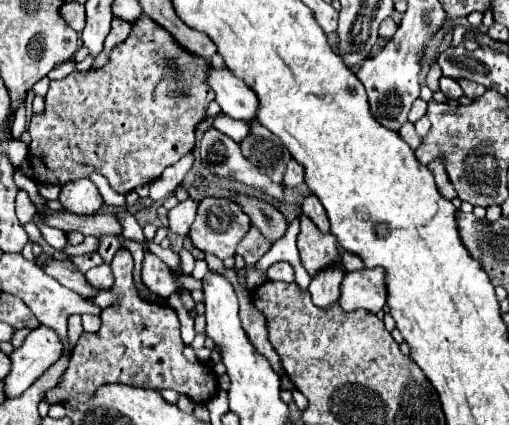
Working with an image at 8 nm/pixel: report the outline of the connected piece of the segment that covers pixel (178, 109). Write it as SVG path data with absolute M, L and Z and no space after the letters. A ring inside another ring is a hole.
M150 17L140 19L140 23L134 23L134 25L132 25L130 37L128 37L124 43L120 43L118 47L112 49L112 55L110 55L108 65L104 65L104 67L98 69L98 71L82 71L82 73L80 73L80 71L74 71L74 73L70 73L68 77L64 77L62 81L52 81L52 83L50 83L50 91L48 91L48 95L46 95L46 109L44 109L44 113L34 115L32 121L30 121L30 127L28 127L30 137L32 137L32 143L30 143L30 149L28 149L28 161L32 163L32 167L34 167L34 171L36 171L34 181L36 181L36 183L46 183L46 185L58 185L58 187L62 187L62 185L66 185L68 181L76 181L76 179L88 177L88 173L92 173L92 171L98 171L98 173L102 173L102 175L108 179L108 183L110 183L110 187L112 187L114 191L124 193L124 195L130 193L130 191L134 191L134 189L140 187L140 185L152 183L154 179L160 177L160 173L162 173L166 167L174 165L174 163L180 161L188 151L194 149L194 131L196 131L196 125L200 123L200 119L204 117L204 111L208 109L210 101L214 99L212 89L210 89L208 83L204 81L204 71L206 71L206 67L208 67L208 61L206 61L206 59L200 59L198 55L192 55L192 53L186 51L182 45L178 45L178 43L174 41L174 37L172 37L164 27L156 25Z

